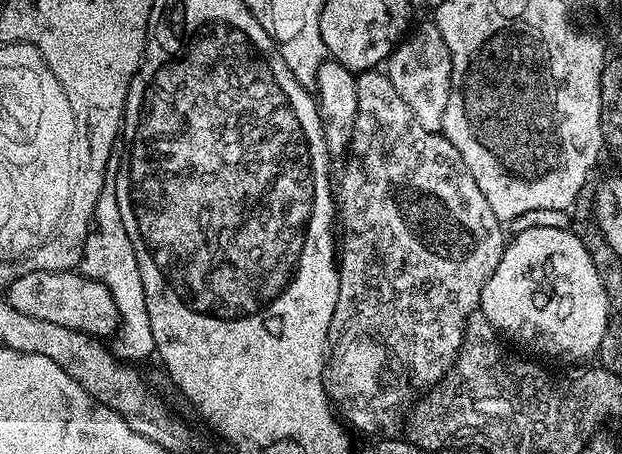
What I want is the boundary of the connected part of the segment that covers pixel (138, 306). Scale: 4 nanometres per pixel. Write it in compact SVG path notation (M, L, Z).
M113 159L107 164L108 176L101 187L95 214L91 217L91 230L83 244L83 258L79 260L77 269L84 277L109 287L109 295L113 295L113 303L117 303L121 328L110 342L111 352L120 362L139 363L135 361L143 361L155 353L155 340L149 327L149 311L145 307L145 287L141 283L137 255L133 255L133 243L129 243L129 231L125 231L125 223L121 220L121 207L117 207L115 176L118 174L119 161Z

